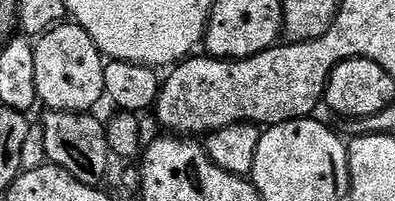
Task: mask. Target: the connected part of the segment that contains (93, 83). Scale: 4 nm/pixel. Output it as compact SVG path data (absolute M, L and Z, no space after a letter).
M63 22L47 33L41 35L35 46L34 76L35 90L39 103L49 111L70 111L87 113L105 97L105 59L100 50L85 30L75 22Z

